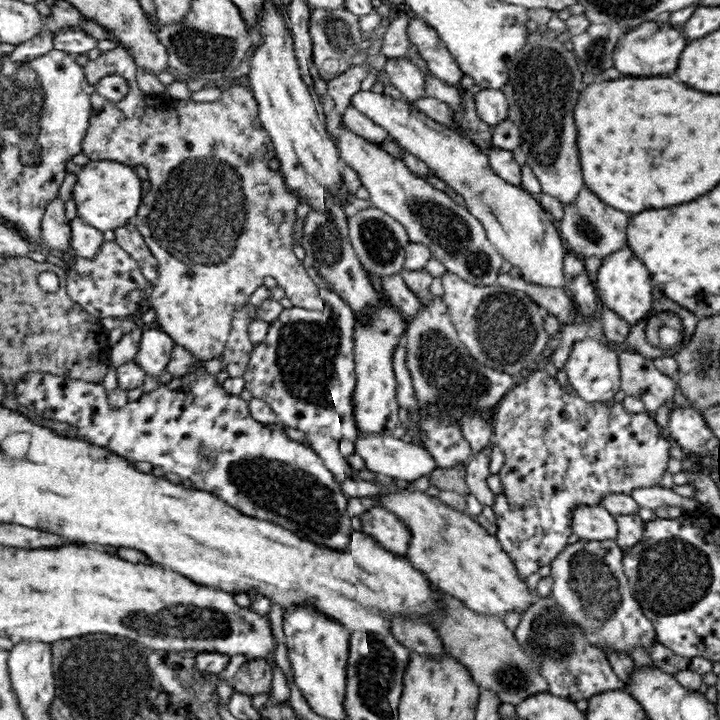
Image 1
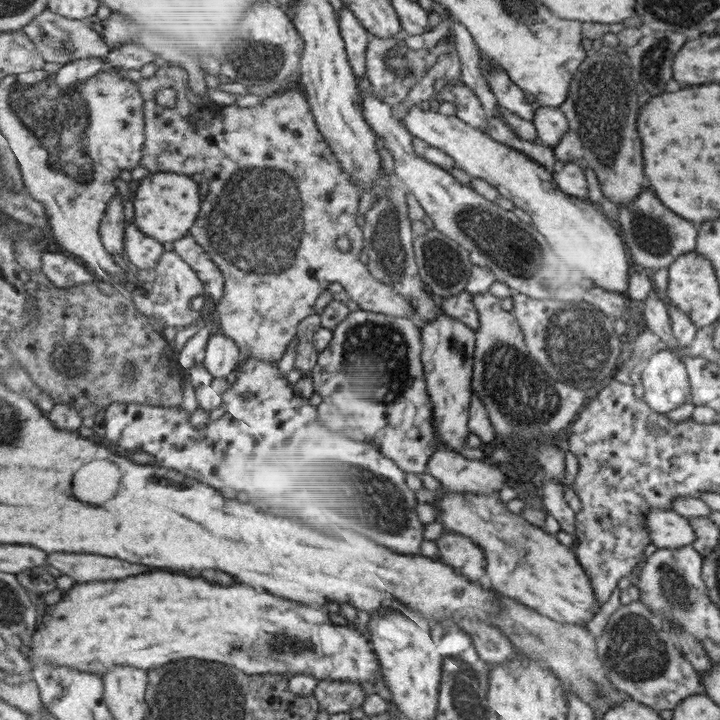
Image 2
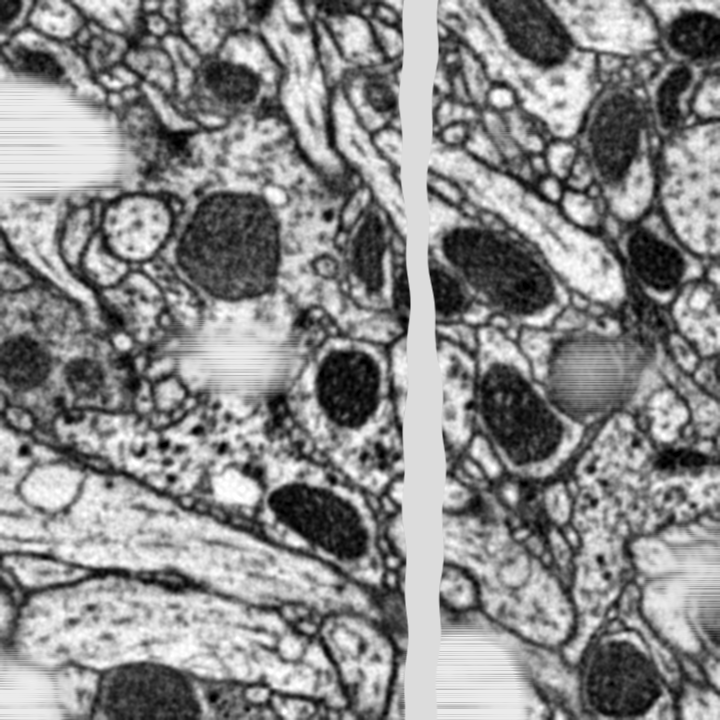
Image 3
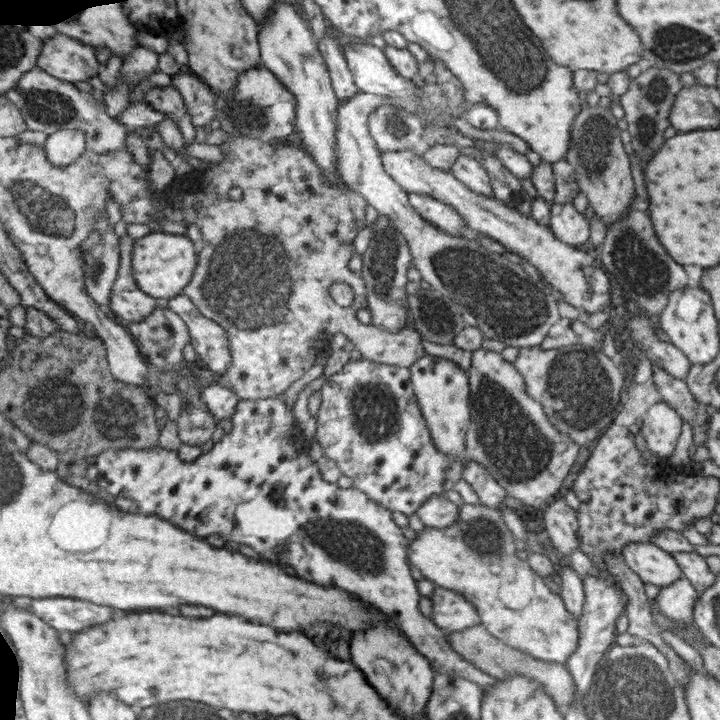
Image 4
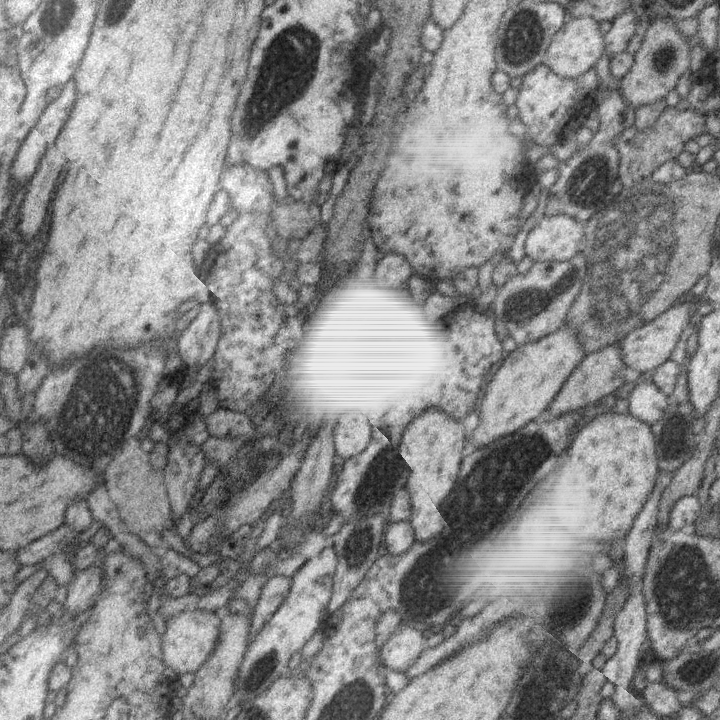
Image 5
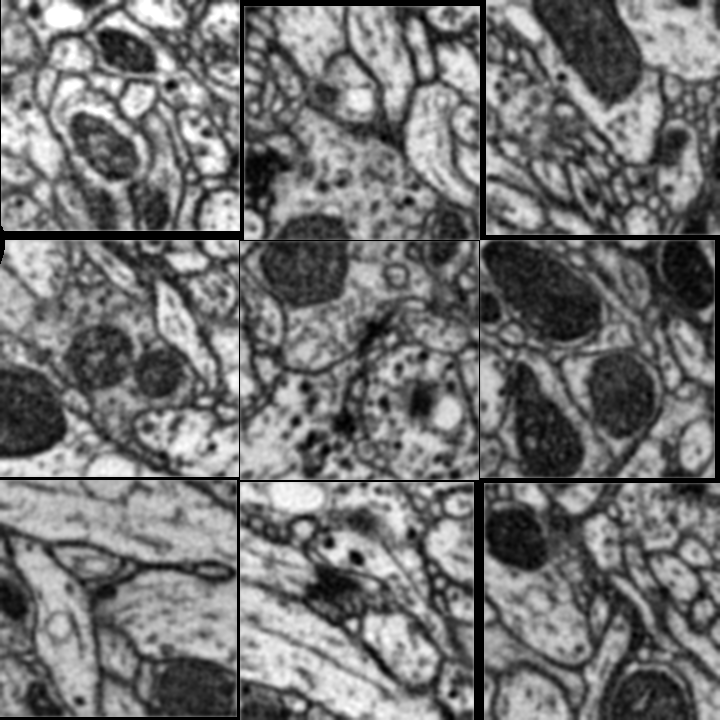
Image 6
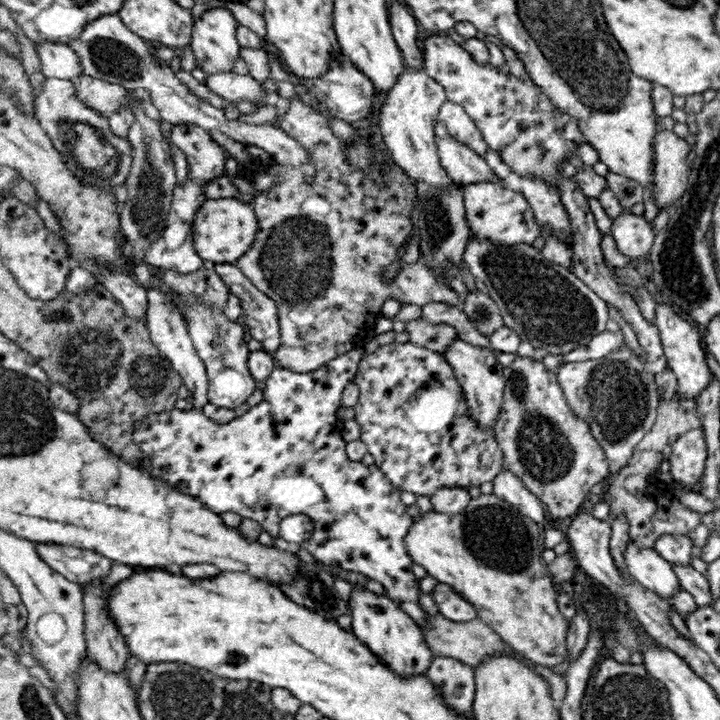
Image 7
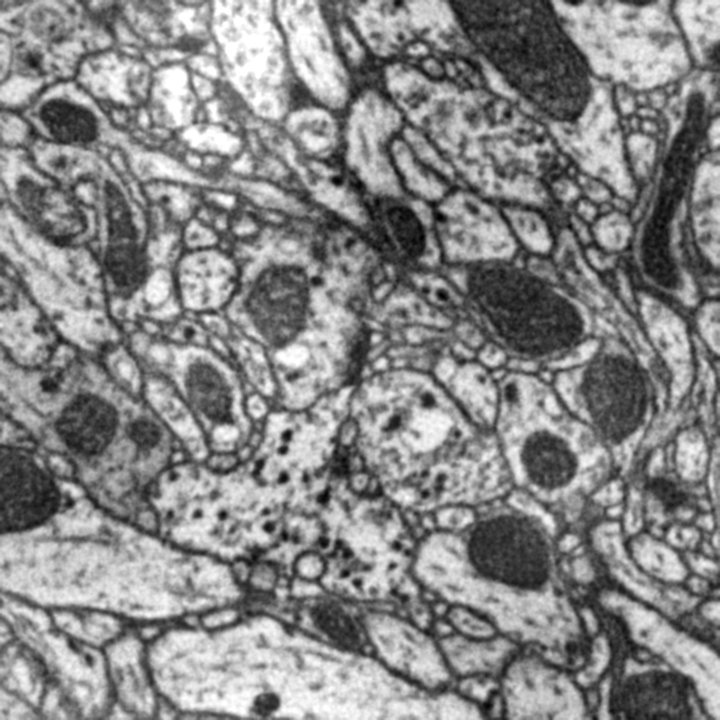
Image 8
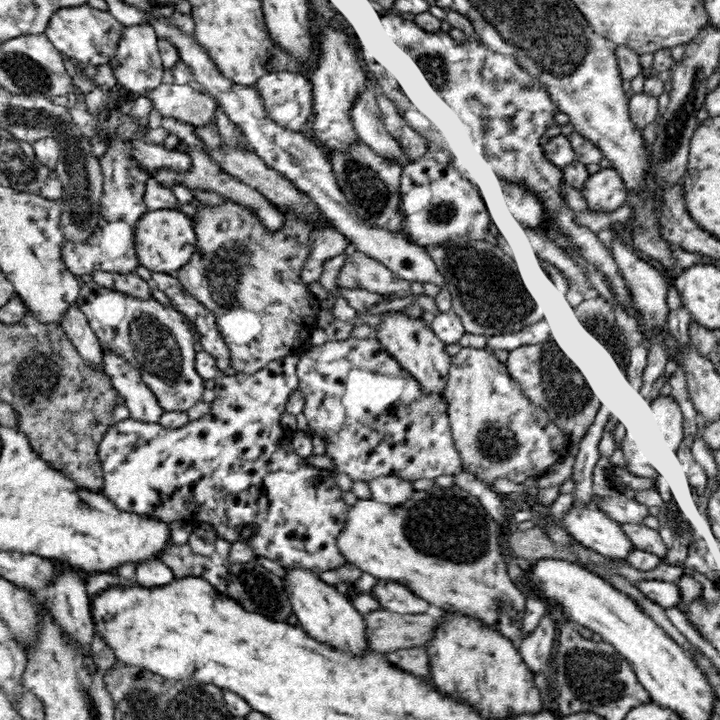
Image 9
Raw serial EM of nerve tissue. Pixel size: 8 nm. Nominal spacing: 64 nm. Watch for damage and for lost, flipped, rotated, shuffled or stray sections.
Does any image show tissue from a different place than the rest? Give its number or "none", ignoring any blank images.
5

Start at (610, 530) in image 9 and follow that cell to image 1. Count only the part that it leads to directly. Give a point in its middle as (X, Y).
(591, 522)

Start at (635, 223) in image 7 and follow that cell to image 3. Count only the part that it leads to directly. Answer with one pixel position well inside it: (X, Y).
(580, 209)

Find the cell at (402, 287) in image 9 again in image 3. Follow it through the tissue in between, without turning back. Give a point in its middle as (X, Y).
(257, 214)

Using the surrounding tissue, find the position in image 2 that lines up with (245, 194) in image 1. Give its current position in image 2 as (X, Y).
(301, 198)

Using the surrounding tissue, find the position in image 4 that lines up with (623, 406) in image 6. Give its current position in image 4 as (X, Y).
(585, 400)

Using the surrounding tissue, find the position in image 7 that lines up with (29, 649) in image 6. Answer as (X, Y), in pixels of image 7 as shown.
(18, 651)

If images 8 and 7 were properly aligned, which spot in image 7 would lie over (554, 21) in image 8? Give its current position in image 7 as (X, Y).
(605, 16)

